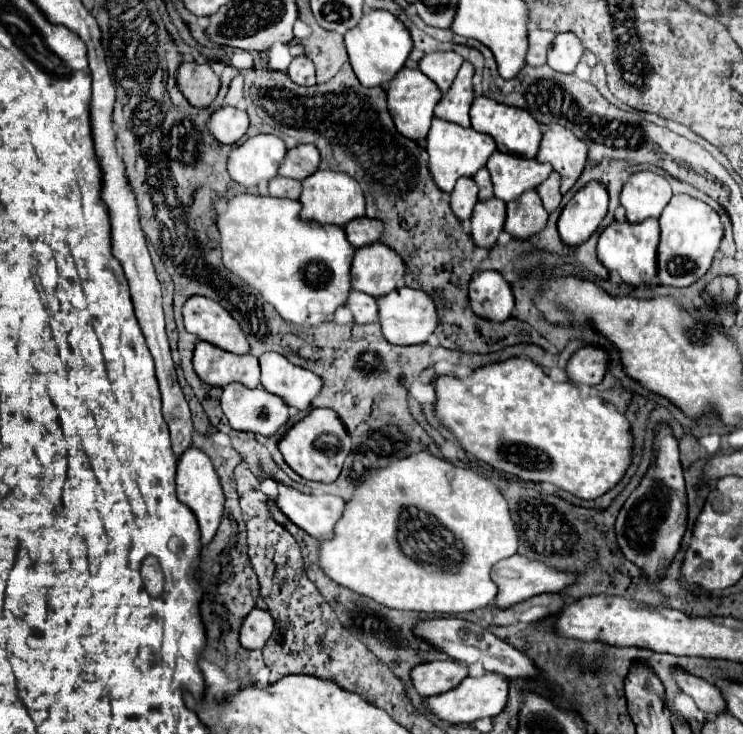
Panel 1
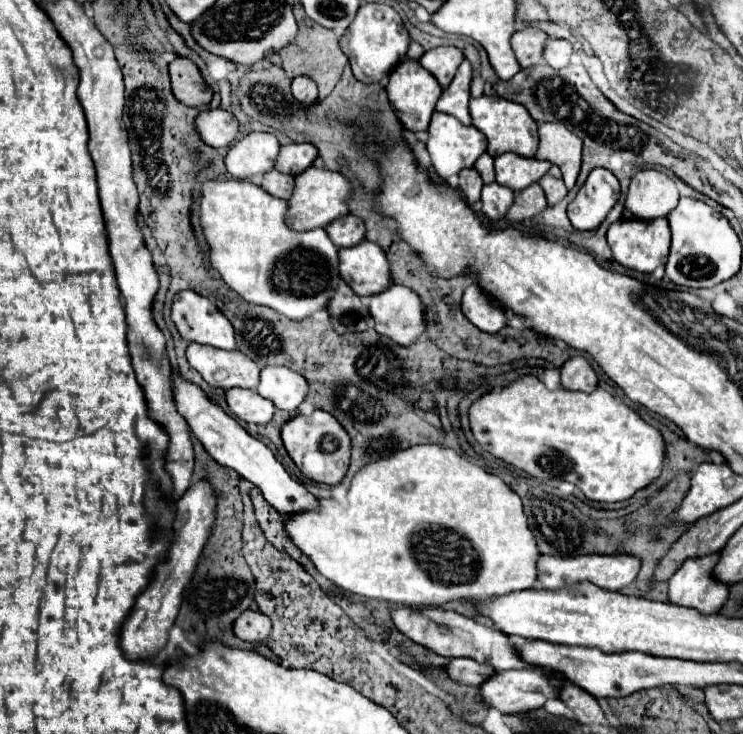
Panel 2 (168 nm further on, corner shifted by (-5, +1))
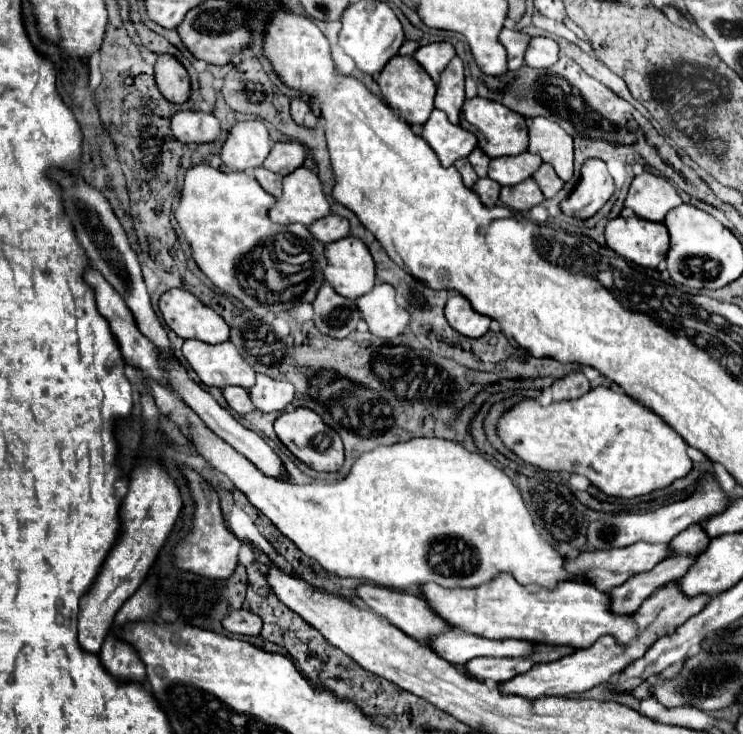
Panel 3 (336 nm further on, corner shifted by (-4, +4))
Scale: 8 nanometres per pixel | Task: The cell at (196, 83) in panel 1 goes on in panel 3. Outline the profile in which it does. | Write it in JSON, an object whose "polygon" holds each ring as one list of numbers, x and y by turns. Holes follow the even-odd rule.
{"polygon":[[158,55,154,71,156,85,170,103,186,103,190,99,190,75,174,55]]}

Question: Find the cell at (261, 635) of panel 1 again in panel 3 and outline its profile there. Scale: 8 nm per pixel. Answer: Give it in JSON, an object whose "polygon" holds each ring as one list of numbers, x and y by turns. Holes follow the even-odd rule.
{"polygon":[[238,609,232,611,224,621,224,629,234,633,234,635,248,635,248,637,258,637,262,629,262,619,258,619,250,609]]}

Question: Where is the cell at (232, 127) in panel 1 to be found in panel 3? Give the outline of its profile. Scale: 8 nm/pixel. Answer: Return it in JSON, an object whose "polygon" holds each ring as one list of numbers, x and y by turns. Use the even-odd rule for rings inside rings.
{"polygon":[[180,111,172,117,174,137,182,143,210,143,222,133,220,121,212,113]]}

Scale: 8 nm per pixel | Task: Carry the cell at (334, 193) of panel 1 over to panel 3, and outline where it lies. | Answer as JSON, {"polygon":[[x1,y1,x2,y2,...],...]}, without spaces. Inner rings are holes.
{"polygon":[[298,167,284,177,284,193,270,209,270,219,278,225,310,225,330,213,320,175,306,167]]}

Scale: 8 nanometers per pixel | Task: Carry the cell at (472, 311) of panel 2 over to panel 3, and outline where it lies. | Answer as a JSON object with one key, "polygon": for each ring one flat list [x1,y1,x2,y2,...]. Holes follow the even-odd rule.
{"polygon":[[452,295,446,303,446,319,448,323,466,337,482,337,488,329,492,319,482,315,470,307,470,301,464,295]]}

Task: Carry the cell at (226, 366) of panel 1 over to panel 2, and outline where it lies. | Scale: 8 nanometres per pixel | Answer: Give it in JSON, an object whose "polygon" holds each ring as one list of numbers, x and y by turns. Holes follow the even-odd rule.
{"polygon":[[189,344,187,360,203,380,215,388,249,388,259,384,259,368,239,350,219,350,205,344]]}

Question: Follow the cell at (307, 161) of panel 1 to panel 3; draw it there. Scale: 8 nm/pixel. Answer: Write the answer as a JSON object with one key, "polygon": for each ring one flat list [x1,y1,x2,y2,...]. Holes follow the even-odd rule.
{"polygon":[[288,141,288,143,276,143,272,147,270,155,264,161,264,167,274,173,288,175,296,167,302,167,304,161,306,161,306,147,302,143]]}

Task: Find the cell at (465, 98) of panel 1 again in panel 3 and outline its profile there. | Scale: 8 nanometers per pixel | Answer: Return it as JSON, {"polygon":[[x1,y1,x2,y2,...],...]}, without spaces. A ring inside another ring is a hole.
{"polygon":[[454,57,448,63,448,67,442,71,442,77,440,77,438,89,436,89,434,105,436,105,436,109,442,109,448,115,450,123,458,125,464,101,466,101,466,95,464,95,464,63,460,57]]}

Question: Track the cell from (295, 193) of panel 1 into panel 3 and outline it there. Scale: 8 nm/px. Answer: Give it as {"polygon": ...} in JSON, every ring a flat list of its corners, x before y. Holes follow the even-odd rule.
{"polygon":[[258,167,258,169,254,169,254,177,262,185,262,189,268,191,270,195,274,195,276,199,282,195,282,175,272,173,272,171,264,169,264,167]]}

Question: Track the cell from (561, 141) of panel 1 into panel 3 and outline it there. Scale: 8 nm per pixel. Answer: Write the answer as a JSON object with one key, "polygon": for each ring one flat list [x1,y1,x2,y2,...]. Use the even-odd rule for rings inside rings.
{"polygon":[[536,117,528,127,530,153,538,153,544,163,550,163,562,181,572,177,574,163,574,141,572,137,554,121]]}

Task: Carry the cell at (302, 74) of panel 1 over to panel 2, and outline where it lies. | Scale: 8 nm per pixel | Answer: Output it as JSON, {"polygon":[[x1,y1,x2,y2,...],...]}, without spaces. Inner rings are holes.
{"polygon":[[295,78,293,84,291,84,291,92,293,92,293,98,295,98,305,110,309,110,309,108,317,102,315,82,311,82,309,78]]}

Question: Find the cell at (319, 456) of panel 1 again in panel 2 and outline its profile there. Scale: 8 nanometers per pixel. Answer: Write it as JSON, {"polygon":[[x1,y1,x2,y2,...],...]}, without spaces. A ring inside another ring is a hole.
{"polygon":[[315,410,311,416,297,414,283,424,281,438,291,460,307,478,323,484,339,484,343,480,349,468,351,440,343,430,343,426,339,426,339,422,331,414,323,410]]}

